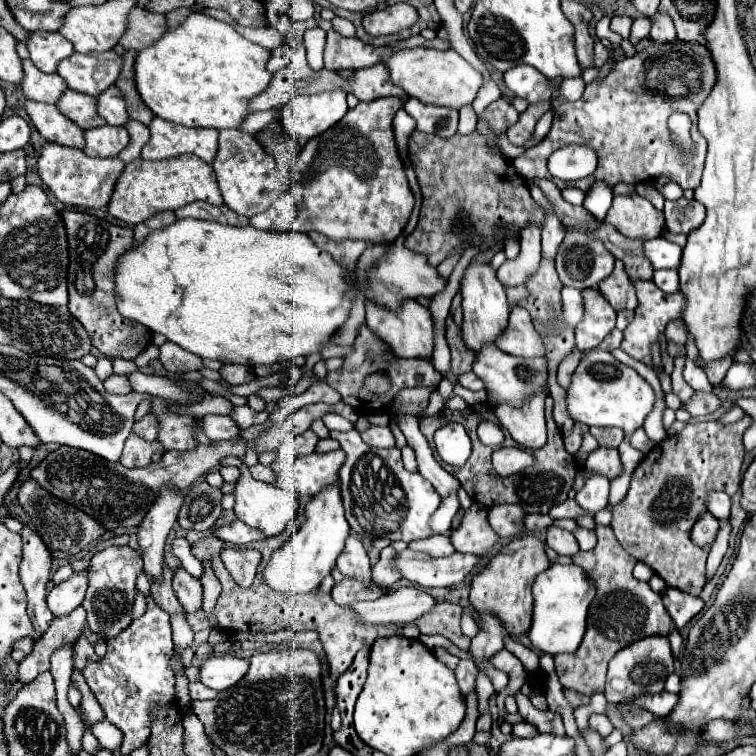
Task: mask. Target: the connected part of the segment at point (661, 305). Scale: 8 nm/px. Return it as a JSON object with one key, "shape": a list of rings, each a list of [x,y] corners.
{"shape":[[[639,280],[635,282],[635,290],[637,290],[637,298],[639,298],[639,304],[635,308],[635,318],[633,322],[625,328],[625,338],[621,342],[621,350],[627,352],[629,356],[633,356],[635,360],[641,360],[645,362],[647,366],[653,366],[651,364],[651,344],[653,342],[659,342],[659,336],[665,332],[665,326],[671,322],[671,320],[677,320],[681,318],[681,308],[685,304],[685,298],[675,292],[675,294],[665,294],[661,292],[653,280]]]}

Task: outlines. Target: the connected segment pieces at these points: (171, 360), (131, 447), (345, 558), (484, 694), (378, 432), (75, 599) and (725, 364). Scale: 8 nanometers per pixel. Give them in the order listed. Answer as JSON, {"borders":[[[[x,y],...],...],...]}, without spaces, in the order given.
{"borders":[[[[165,342],[161,346],[159,360],[161,360],[163,368],[173,374],[185,374],[185,372],[193,372],[193,370],[203,368],[203,360],[199,356],[185,352],[181,346],[177,346],[173,342]]],[[[131,434],[127,438],[127,444],[125,444],[125,450],[123,450],[123,456],[121,456],[121,464],[123,466],[129,466],[129,468],[141,468],[141,466],[147,466],[151,462],[151,454],[157,452],[161,448],[159,442],[145,442],[143,438],[139,438],[137,434]]],[[[351,534],[345,542],[345,552],[337,560],[337,568],[345,578],[357,580],[357,582],[369,582],[371,580],[371,566],[369,556],[361,544],[361,540]]],[[[479,670],[479,674],[477,674],[475,690],[477,690],[477,694],[479,694],[479,710],[485,712],[485,710],[487,710],[487,700],[489,700],[489,696],[495,692],[495,688],[493,688],[489,676],[487,676],[483,670]]],[[[371,426],[365,432],[361,432],[361,438],[371,448],[393,448],[395,446],[395,438],[389,426]]],[[[81,570],[81,572],[73,572],[71,578],[67,578],[61,584],[55,584],[49,594],[47,594],[47,604],[49,610],[53,612],[53,616],[65,616],[69,614],[73,608],[81,606],[81,600],[87,592],[87,578],[89,570]]],[[[727,356],[727,358],[719,360],[719,362],[709,364],[709,366],[705,368],[705,372],[707,372],[707,376],[709,376],[709,382],[711,382],[713,386],[717,386],[717,384],[723,380],[723,376],[725,376],[725,372],[729,370],[731,364],[733,364],[733,356]]]]}

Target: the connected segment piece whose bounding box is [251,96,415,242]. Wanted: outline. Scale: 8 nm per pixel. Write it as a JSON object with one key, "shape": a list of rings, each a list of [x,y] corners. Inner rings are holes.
{"shape":[[[393,96],[359,102],[337,122],[337,126],[329,128],[325,136],[321,134],[317,140],[309,140],[293,160],[289,192],[281,194],[269,210],[253,216],[251,226],[305,234],[315,230],[335,242],[347,238],[393,242],[407,224],[415,202],[391,128],[391,120],[401,106],[401,98]],[[327,136],[329,142],[325,144]],[[333,144],[339,144],[339,148],[327,152],[327,146]]]}

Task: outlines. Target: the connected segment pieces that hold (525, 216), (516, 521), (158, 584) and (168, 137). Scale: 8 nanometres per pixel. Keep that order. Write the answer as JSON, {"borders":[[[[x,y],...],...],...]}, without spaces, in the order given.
{"borders":[[[[499,98],[491,102],[479,118],[487,122],[495,150],[489,148],[487,138],[479,132],[441,138],[415,130],[409,138],[409,156],[421,186],[423,206],[419,224],[415,232],[405,238],[405,246],[413,252],[425,254],[433,266],[441,264],[455,252],[471,248],[471,236],[483,238],[479,248],[481,252],[487,252],[497,246],[497,238],[505,242],[509,236],[519,234],[525,226],[539,226],[545,222],[545,210],[531,198],[527,180],[515,172],[513,160],[503,156],[497,148],[499,134],[519,120],[519,112],[509,100]]],[[[509,504],[509,506],[491,506],[489,508],[489,524],[501,538],[515,538],[525,534],[523,518],[525,510],[521,506]]],[[[167,562],[163,564],[165,568],[165,576],[161,580],[151,582],[151,596],[153,600],[167,612],[167,614],[175,614],[175,612],[183,612],[179,606],[179,600],[171,588],[171,580],[173,580],[173,570],[167,566]]],[[[153,118],[149,124],[151,138],[141,150],[143,160],[167,160],[181,154],[193,154],[207,164],[215,160],[217,154],[217,130],[211,128],[181,128],[169,124],[167,120]]]]}

